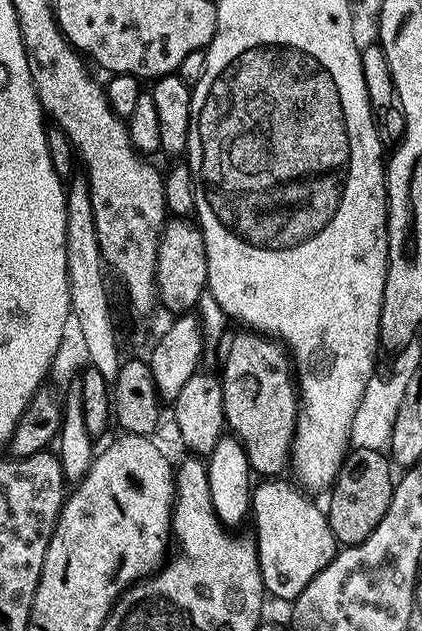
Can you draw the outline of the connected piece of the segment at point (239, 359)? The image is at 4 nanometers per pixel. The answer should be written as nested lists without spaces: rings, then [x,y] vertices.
[[[248,329],[240,333],[230,341],[225,364],[219,370],[225,422],[232,438],[243,445],[250,468],[261,477],[277,477],[290,466],[293,434],[297,432],[295,368],[290,352],[276,338]]]

